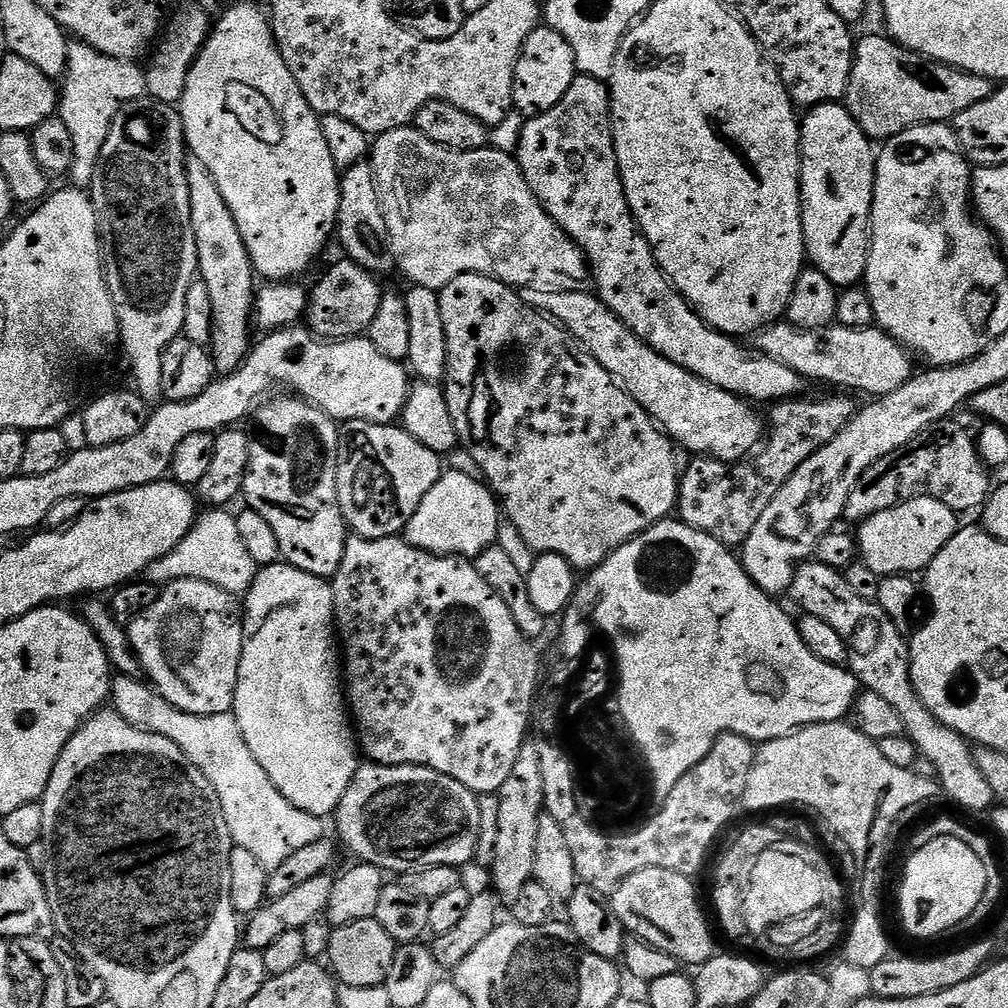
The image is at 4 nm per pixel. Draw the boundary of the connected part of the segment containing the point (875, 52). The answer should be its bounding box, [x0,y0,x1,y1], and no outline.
[846,34,993,142]

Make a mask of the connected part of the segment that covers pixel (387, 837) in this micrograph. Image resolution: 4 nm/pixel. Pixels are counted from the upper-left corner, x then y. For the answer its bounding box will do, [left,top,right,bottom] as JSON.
[335,763,480,874]

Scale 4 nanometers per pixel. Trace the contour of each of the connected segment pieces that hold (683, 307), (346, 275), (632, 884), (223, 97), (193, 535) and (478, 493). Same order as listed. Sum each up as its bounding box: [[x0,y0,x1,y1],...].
[[514,75,806,406],[306,258,382,342],[610,868,714,966],[178,4,341,282],[147,510,258,597],[402,471,502,558]]

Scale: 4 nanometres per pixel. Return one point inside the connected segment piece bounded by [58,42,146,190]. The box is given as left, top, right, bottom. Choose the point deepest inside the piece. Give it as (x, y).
(96, 88)

